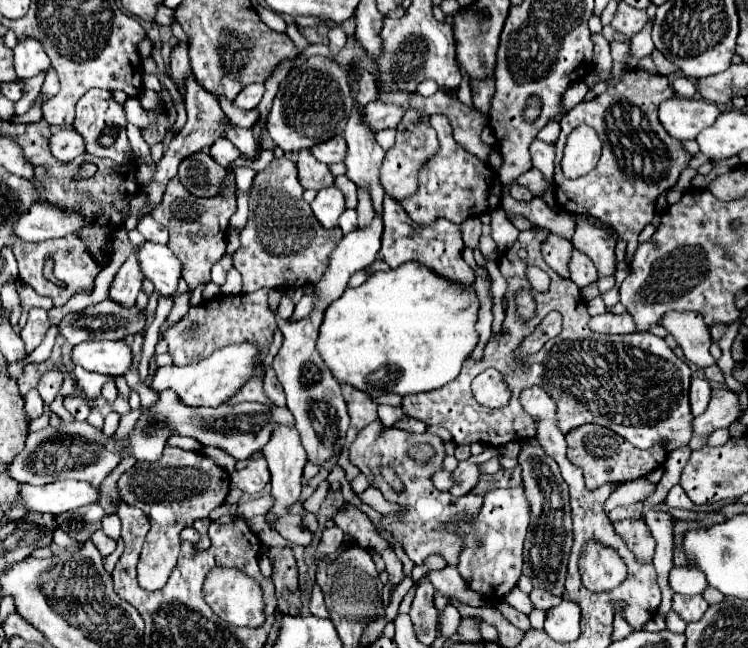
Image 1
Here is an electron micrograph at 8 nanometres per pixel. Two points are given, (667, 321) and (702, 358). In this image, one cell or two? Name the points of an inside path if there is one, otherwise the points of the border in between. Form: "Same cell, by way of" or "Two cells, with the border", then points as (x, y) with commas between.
Same cell, by way of (684, 339)

